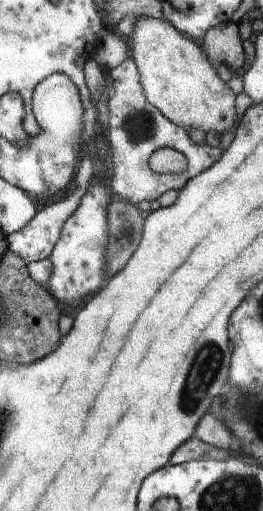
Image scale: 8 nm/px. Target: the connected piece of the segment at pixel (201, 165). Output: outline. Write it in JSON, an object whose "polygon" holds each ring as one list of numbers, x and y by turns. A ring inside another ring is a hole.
{"polygon":[[130,57,115,69,104,68,104,78,109,95,109,143,111,143,111,159,113,159,113,175,111,187,117,199,129,201,136,206,143,200,152,202,167,191,179,192,201,171,206,171,219,161,223,150,221,145,209,147,206,143,197,145,188,135,188,129,175,125,164,117,151,103,147,102,137,67],[159,149,177,149,187,159,187,169,183,173,155,173,150,167,150,158]]}

